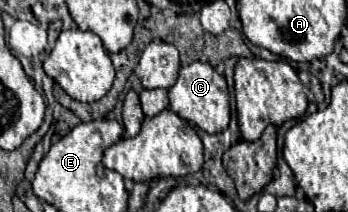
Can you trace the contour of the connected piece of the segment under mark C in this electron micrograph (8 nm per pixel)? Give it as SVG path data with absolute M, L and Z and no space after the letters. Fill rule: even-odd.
M192 62L180 68L176 84L168 90L170 96L170 110L176 112L186 122L202 128L208 134L218 134L228 128L230 122L230 96L224 76L220 76L210 64Z

